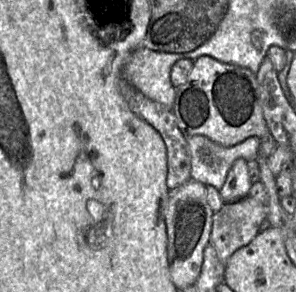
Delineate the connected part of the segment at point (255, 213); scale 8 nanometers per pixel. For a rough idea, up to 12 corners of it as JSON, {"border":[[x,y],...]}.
{"border":[[267,202],[224,203],[213,215],[210,244],[226,264],[267,218]]}

